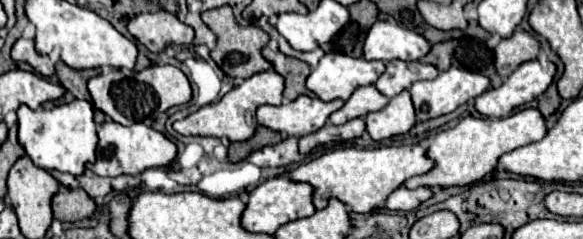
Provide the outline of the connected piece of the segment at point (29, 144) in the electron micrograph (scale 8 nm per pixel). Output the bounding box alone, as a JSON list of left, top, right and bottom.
[18,99,96,175]

